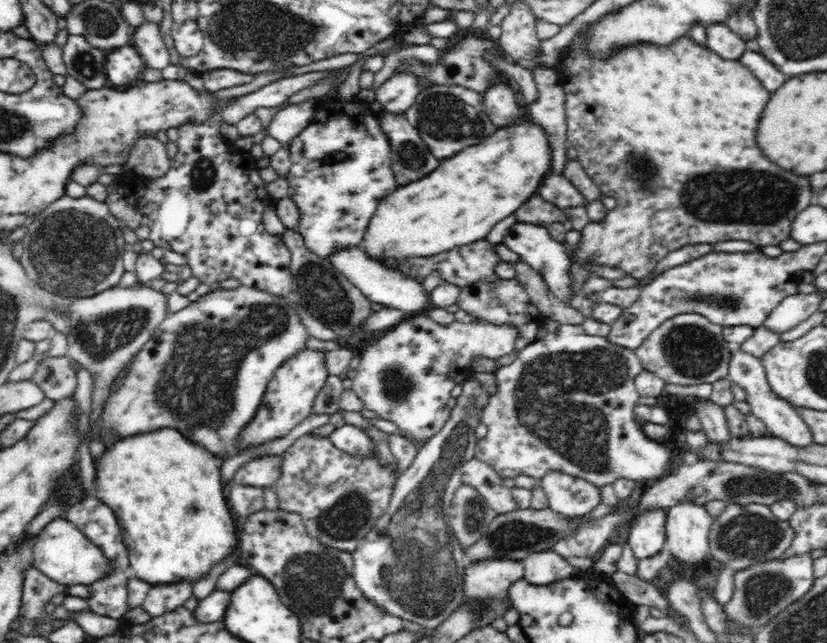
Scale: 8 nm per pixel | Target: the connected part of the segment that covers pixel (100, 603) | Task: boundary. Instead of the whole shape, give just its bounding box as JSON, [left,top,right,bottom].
[66,496,132,619]

